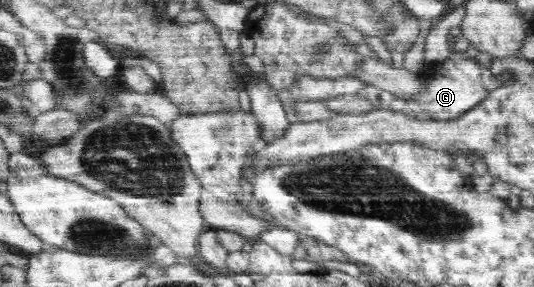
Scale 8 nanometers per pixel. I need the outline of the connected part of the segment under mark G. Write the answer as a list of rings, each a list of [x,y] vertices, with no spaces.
[[[454,51],[448,59],[435,66],[435,75],[429,76],[424,82],[425,90],[419,92],[413,100],[397,98],[394,94],[373,86],[367,85],[361,88],[355,95],[369,100],[376,109],[387,109],[405,113],[407,116],[423,120],[435,119],[440,121],[455,120],[467,110],[481,104],[489,92],[501,86],[501,80],[497,78],[497,72],[491,68],[485,68],[477,63],[474,58],[465,57],[465,53]]]

